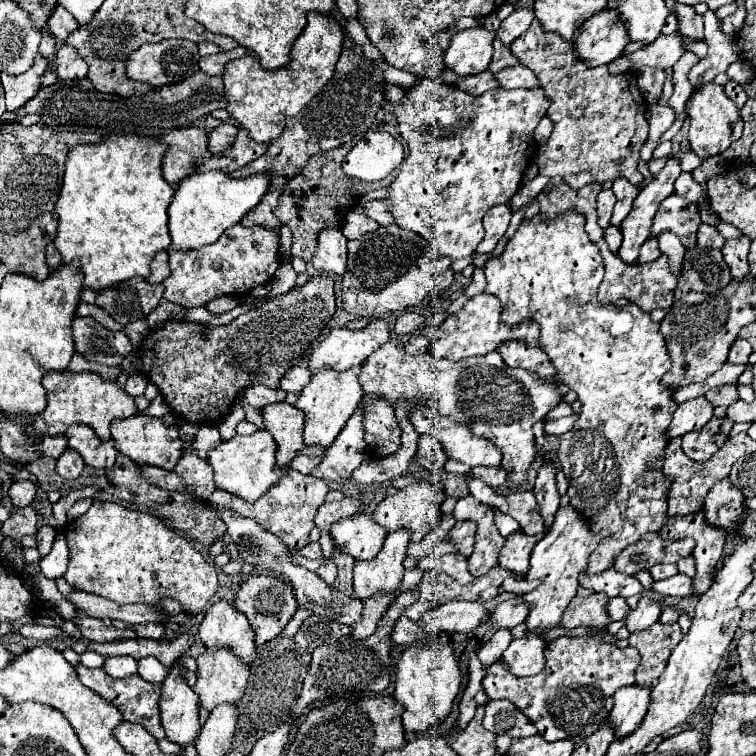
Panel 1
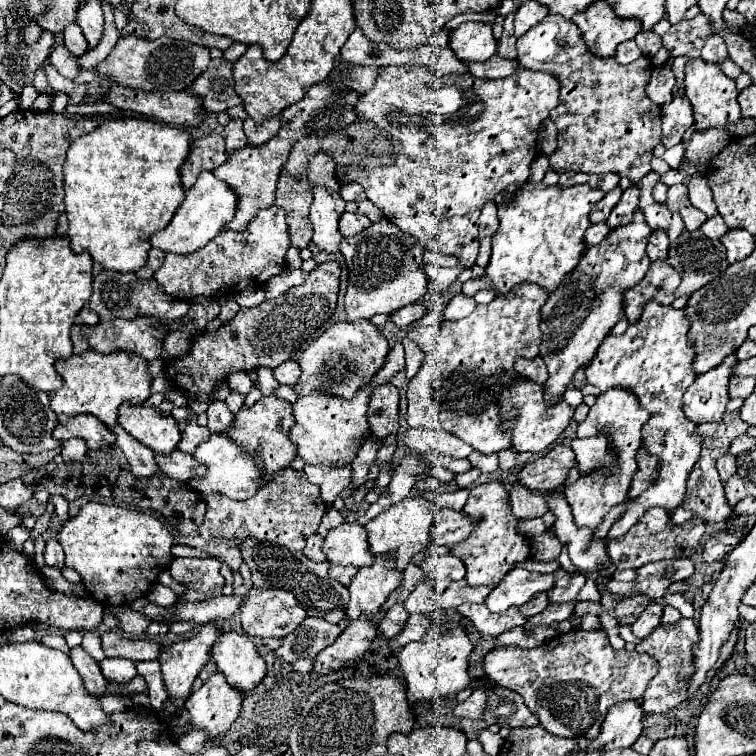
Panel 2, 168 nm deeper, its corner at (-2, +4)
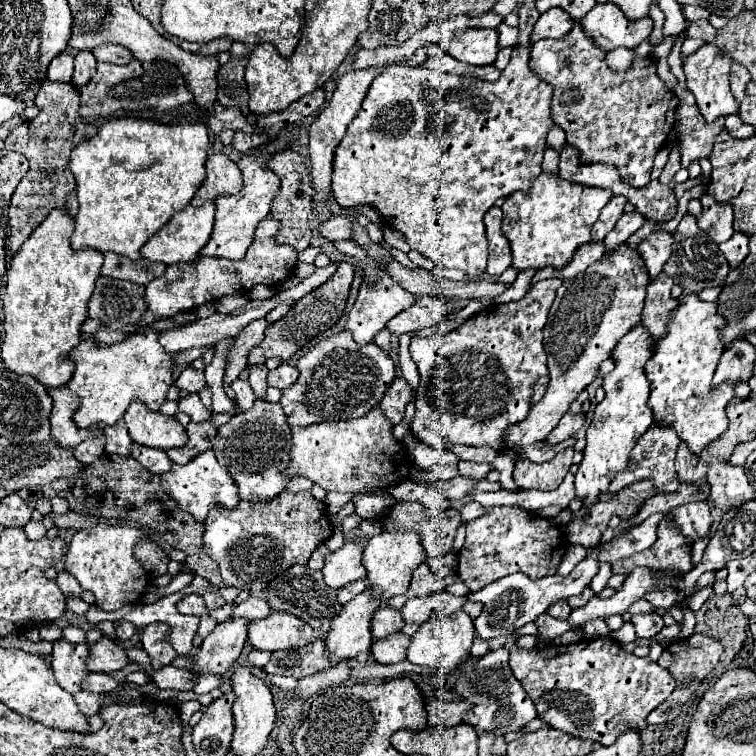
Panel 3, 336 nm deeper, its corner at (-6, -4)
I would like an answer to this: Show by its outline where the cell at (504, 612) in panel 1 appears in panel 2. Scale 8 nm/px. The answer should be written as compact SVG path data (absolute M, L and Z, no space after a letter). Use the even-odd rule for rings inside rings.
M538 592L528 604L520 606L520 610L522 610L522 614L524 614L526 618L530 618L530 616L540 614L548 604L550 604L550 600L548 600L548 592Z

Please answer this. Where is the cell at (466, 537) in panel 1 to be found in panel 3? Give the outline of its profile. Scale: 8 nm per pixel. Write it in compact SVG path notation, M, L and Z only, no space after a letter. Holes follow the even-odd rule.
M398 502L390 512L380 516L386 530L414 530L424 540L424 550L428 556L442 556L450 552L458 526L462 524L458 510L446 508L432 514L420 502Z

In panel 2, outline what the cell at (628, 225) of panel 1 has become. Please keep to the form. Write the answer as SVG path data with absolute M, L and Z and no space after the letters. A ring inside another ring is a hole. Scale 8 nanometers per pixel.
M636 212L630 224L610 230L604 242L600 242L598 246L590 246L578 266L570 274L566 274L566 278L554 292L550 292L550 298L540 312L540 356L546 362L550 374L544 384L546 404L562 400L564 390L572 382L576 370L590 364L602 340L624 316L624 292L634 288L644 278L650 266L650 258L646 256L650 232L652 230L646 224L644 214Z

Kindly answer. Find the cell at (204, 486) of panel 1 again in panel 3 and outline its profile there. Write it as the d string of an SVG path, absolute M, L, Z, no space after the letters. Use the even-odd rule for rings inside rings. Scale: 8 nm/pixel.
M132 444L132 456L142 462L144 468L148 468L150 472L156 472L156 474L164 474L164 472L170 472L172 468L172 460L168 458L166 452L162 450L154 450L154 448L146 448L146 446L140 446L140 444Z

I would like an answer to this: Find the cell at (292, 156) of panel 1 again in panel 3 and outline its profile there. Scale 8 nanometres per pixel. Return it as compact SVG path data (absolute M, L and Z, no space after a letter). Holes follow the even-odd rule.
M286 130L284 134L280 134L274 142L270 142L264 148L258 150L250 150L248 154L244 154L238 162L238 168L242 170L242 178L244 184L240 188L238 194L234 196L218 196L216 198L216 222L214 222L214 230L210 236L210 242L206 244L206 248L200 252L202 256L220 256L220 258L230 258L230 260L242 260L248 246L252 244L254 238L254 230L258 226L258 222L268 216L270 206L274 196L278 194L278 176L268 168L268 162L272 160L272 156L276 156L280 150L284 150L292 136L296 136L296 130Z

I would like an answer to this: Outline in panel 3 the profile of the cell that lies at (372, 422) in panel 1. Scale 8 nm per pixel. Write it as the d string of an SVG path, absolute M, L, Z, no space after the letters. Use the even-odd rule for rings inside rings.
M396 378L394 384L390 384L390 388L386 390L386 396L380 400L378 406L382 408L386 418L392 422L392 426L396 426L402 422L404 408L410 400L412 400L412 390L408 382L402 378Z

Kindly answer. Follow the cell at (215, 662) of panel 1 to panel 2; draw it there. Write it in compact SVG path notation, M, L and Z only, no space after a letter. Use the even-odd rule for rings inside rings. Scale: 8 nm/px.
M216 672L188 698L184 708L190 712L192 724L204 730L208 740L216 740L234 724L240 706L242 694L230 688L222 672Z

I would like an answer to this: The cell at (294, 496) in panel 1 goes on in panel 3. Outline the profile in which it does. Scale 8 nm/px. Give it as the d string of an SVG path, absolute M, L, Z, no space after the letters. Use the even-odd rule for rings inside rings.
M288 488L266 504L240 502L234 510L212 508L204 526L204 552L218 562L224 584L250 592L266 588L266 582L292 564L306 564L312 550L332 536L326 504L314 500L310 490L290 492ZM254 536L264 540L252 540Z

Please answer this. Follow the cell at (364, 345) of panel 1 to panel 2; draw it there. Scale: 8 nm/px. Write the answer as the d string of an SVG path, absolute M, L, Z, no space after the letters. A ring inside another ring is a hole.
M368 320L360 322L340 322L320 334L300 356L298 364L302 368L300 380L294 384L294 390L300 396L308 396L314 390L322 394L340 396L352 400L358 390L370 384L374 374L382 368L388 356L388 342L384 334Z

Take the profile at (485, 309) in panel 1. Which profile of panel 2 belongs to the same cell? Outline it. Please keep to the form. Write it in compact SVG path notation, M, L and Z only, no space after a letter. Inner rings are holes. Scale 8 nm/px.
M532 282L514 286L506 296L494 298L490 304L478 304L472 314L462 320L444 320L438 328L414 328L408 338L426 352L418 374L408 384L408 412L410 428L446 430L460 440L466 440L482 454L494 454L512 446L508 424L500 428L502 416L498 406L498 392L494 386L504 374L514 374L516 358L538 356L542 332L538 328L540 308L548 300L548 292ZM446 406L474 406L474 412L452 410Z

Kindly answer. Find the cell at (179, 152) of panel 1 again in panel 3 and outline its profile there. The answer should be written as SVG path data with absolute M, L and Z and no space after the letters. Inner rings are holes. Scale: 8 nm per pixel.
M210 154L206 160L206 180L192 198L192 206L202 206L220 194L236 194L242 188L238 166L226 154Z

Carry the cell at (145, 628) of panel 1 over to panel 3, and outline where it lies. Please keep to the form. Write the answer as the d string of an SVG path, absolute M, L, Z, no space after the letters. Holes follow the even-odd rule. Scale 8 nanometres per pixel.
M118 620L118 622L114 622L114 626L116 626L116 636L120 640L130 640L132 634L136 632L136 626L128 620Z

